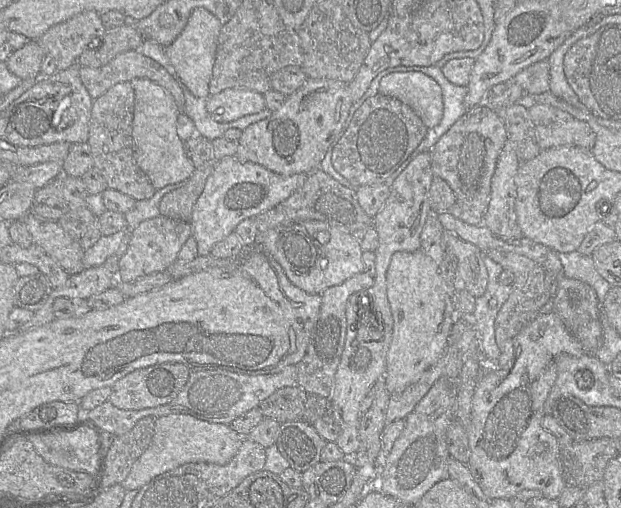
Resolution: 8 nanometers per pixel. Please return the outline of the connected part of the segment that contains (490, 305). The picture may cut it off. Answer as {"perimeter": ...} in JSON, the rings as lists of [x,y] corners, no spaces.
{"perimeter":[[[483,253],[483,261],[488,271],[488,286],[485,293],[476,298],[471,322],[482,341],[484,356],[498,360],[500,350],[495,337],[495,320],[503,304],[513,292],[513,285],[499,283],[503,267]]]}

